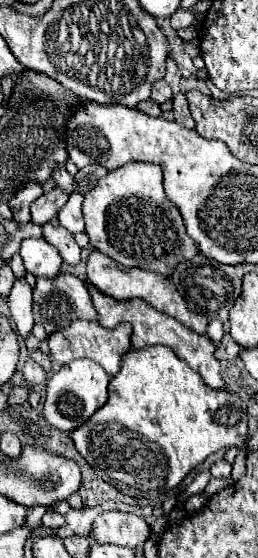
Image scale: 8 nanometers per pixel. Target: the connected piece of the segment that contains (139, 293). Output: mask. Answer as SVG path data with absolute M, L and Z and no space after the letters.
M94 250L90 252L88 256L88 280L90 284L94 284L96 288L100 288L100 292L116 298L116 300L130 300L130 298L142 298L146 300L152 308L160 310L160 312L166 312L170 316L174 316L176 320L180 320L182 324L186 324L188 328L194 328L194 332L198 334L206 334L206 326L208 326L208 320L204 320L202 316L192 316L184 304L184 298L180 296L180 292L176 290L176 286L164 278L164 276L156 276L152 272L146 272L146 270L140 270L140 268L122 268L120 264L116 264L112 258L104 256L102 252Z

